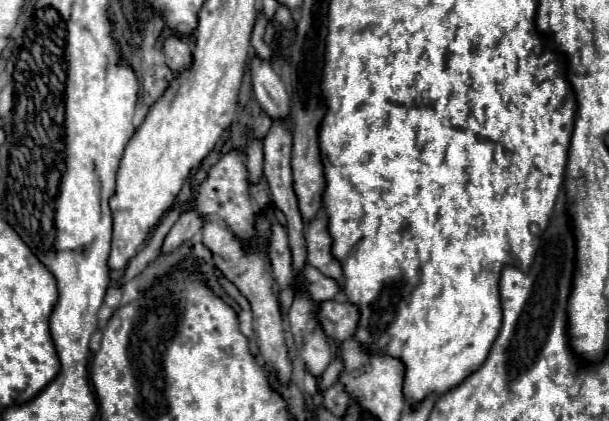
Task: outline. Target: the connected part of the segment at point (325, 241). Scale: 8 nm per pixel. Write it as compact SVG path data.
M323 215L315 217L305 231L305 247L307 247L307 263L317 267L323 275L329 275L337 283L343 279L341 265L331 255L331 237L327 233L327 221Z

